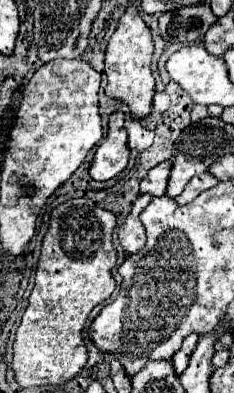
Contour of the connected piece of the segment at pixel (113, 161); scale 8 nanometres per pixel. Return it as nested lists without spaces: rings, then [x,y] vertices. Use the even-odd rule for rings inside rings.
[[[115,112],[109,116],[109,132],[99,144],[89,168],[91,178],[97,182],[111,180],[119,172],[123,172],[129,162],[127,132],[123,128],[123,122],[125,122],[123,112]]]

